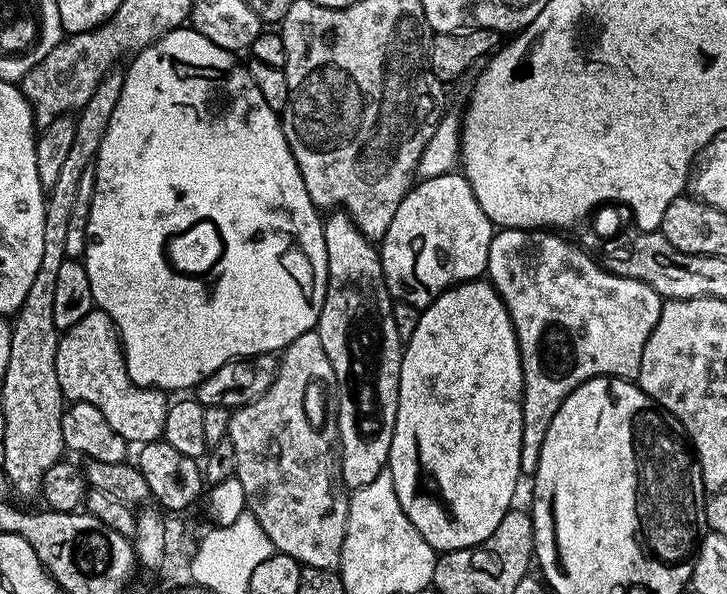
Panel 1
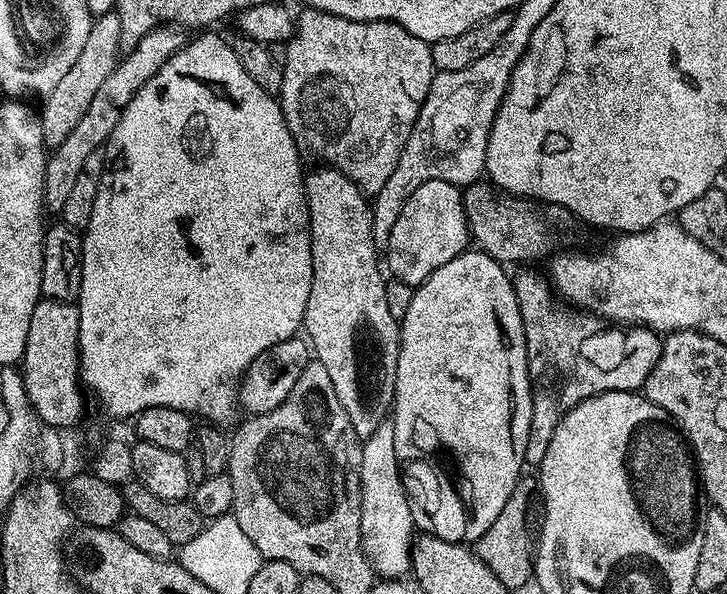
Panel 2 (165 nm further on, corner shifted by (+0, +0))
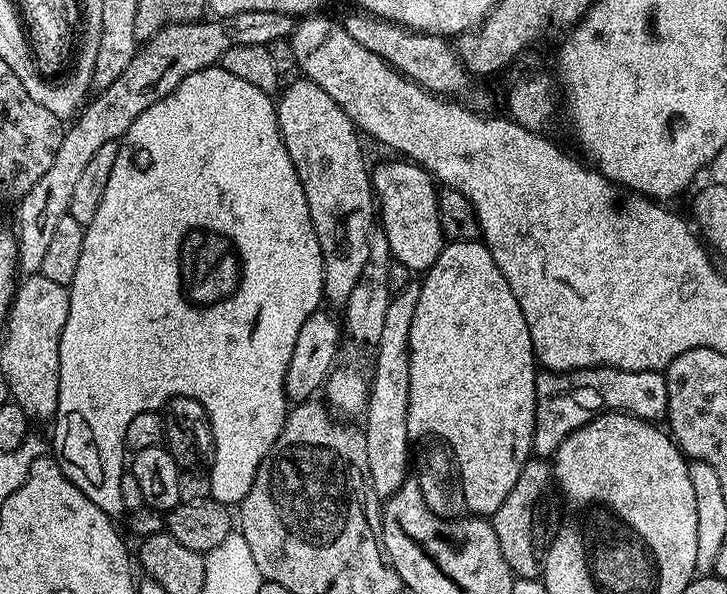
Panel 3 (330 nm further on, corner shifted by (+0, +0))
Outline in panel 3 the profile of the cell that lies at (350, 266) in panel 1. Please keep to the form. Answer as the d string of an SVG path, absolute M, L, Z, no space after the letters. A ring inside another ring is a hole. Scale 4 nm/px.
M299 78L288 89L279 93L276 105L276 121L280 127L280 137L294 162L294 170L302 182L306 202L310 206L310 218L318 234L318 246L322 246L324 263L324 300L327 303L344 306L354 290L354 282L362 275L362 266L366 266L366 254L370 254L370 234L374 227L374 217L378 205L372 190L372 178L369 165L364 165L364 152L360 149L361 137L358 129L347 114L318 86L307 78Z

